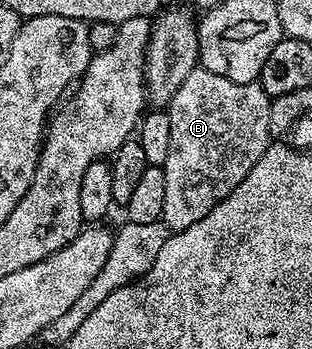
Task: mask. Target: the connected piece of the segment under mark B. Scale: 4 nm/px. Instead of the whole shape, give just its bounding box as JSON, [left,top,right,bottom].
[161,65,273,233]

